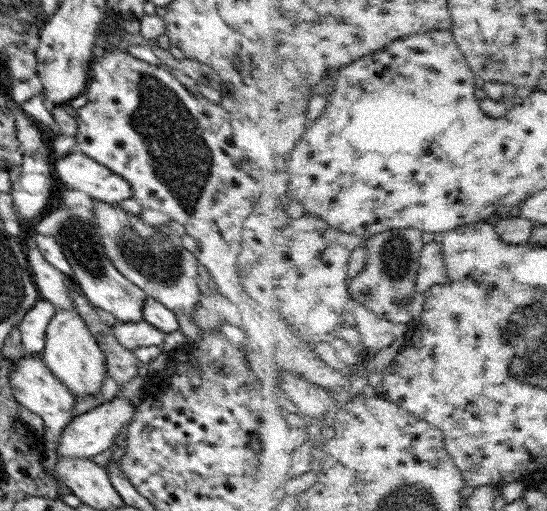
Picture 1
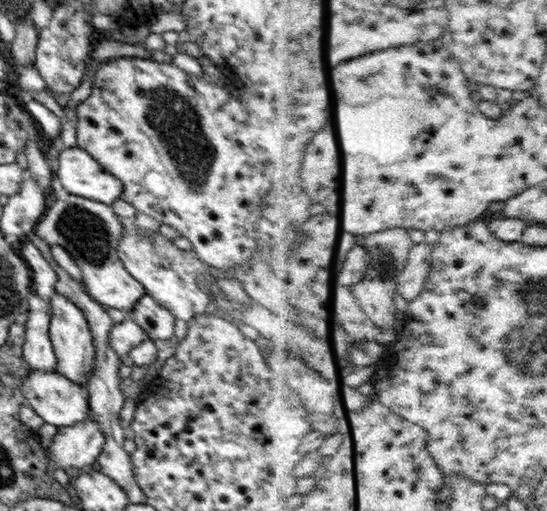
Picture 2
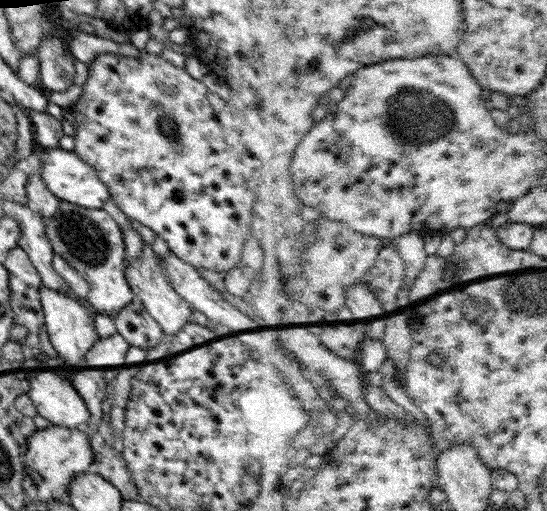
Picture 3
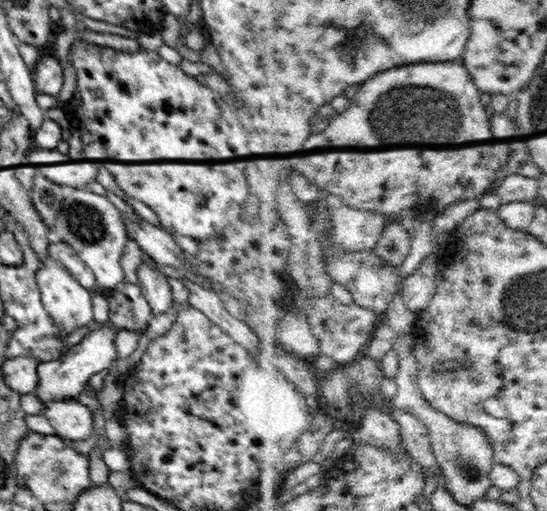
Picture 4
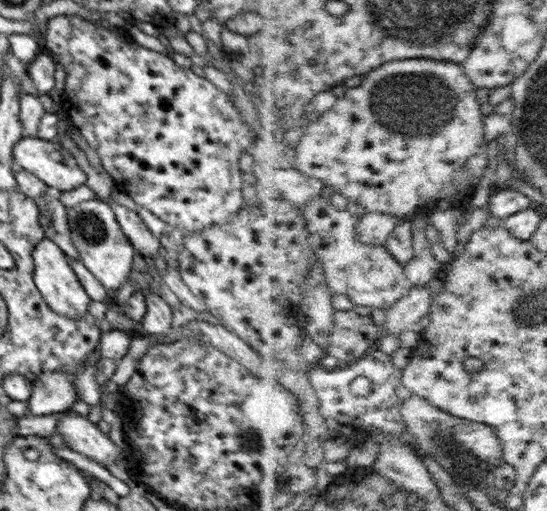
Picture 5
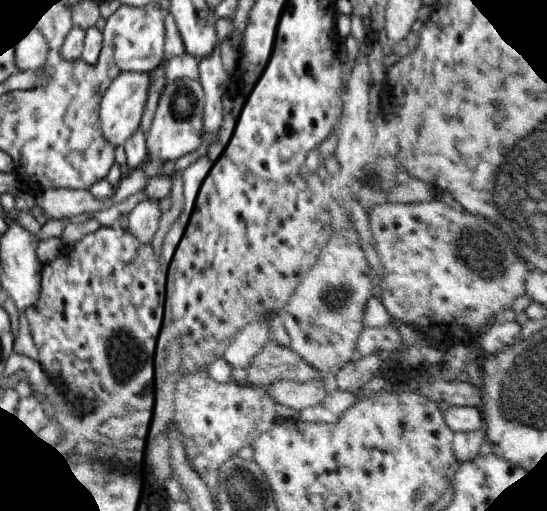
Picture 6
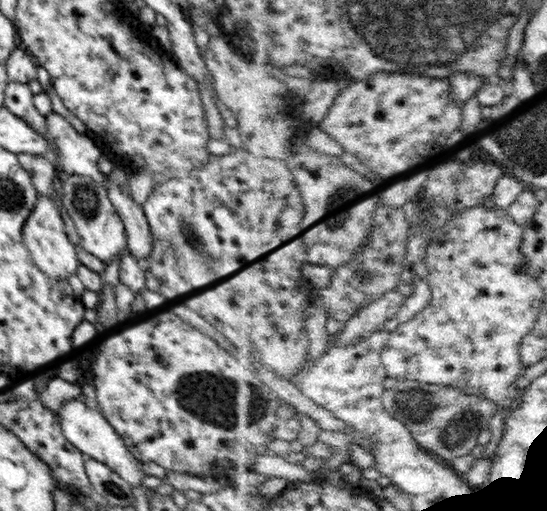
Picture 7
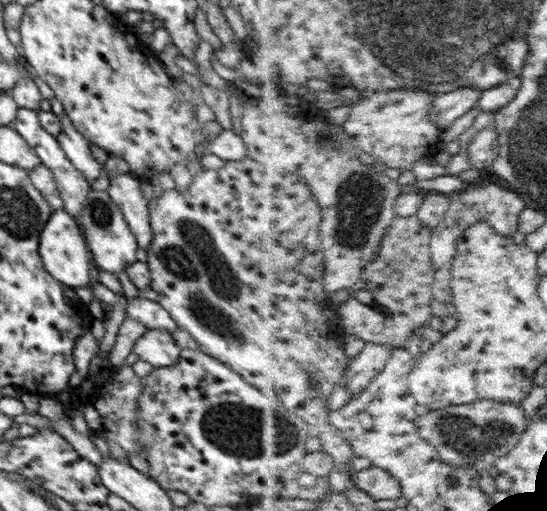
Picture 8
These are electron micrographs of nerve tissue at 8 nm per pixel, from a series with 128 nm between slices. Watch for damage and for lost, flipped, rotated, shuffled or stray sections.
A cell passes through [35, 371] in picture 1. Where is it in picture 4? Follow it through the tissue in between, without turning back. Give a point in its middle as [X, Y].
[71, 419]

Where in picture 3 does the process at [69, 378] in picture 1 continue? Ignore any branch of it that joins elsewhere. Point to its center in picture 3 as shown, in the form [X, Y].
[70, 329]

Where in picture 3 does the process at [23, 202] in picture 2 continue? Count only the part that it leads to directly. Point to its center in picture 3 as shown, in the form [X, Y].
[5, 236]

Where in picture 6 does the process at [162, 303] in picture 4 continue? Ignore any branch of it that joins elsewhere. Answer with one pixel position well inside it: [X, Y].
[143, 220]

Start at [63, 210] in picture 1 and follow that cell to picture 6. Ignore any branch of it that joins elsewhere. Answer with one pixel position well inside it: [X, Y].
[177, 131]

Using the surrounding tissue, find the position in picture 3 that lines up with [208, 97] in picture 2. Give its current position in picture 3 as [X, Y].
[198, 102]

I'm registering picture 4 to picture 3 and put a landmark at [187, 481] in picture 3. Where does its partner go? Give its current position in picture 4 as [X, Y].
[188, 483]

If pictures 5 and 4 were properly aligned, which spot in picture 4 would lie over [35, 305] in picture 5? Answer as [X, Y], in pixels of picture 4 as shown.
[35, 301]

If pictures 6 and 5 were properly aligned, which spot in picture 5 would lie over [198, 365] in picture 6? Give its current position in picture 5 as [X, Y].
[310, 381]

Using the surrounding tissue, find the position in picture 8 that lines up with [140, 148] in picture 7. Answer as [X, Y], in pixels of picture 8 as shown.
[151, 168]

